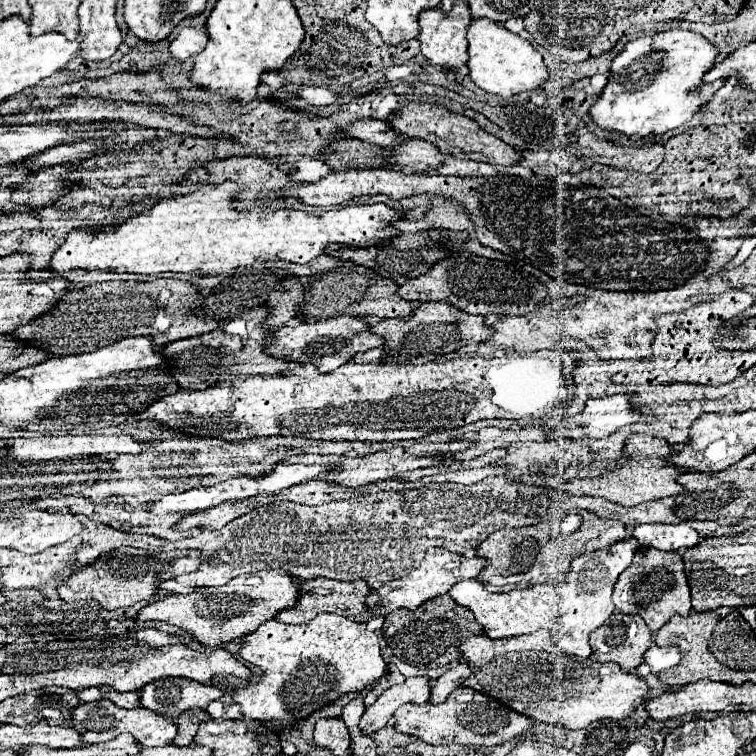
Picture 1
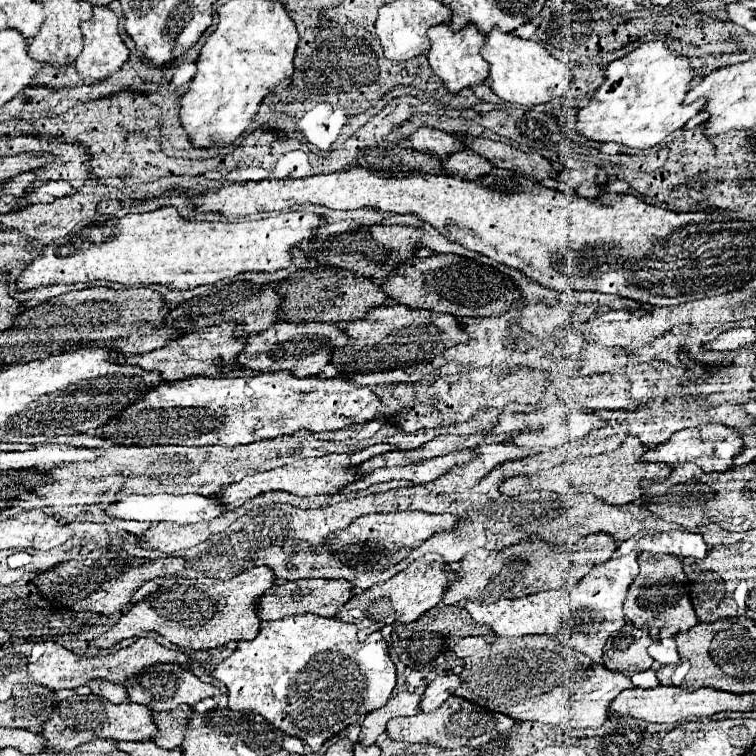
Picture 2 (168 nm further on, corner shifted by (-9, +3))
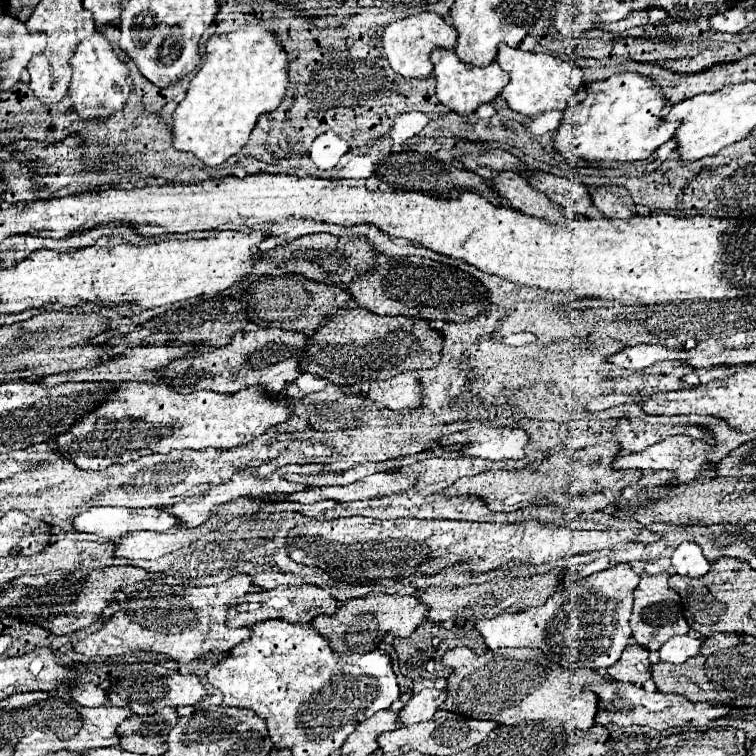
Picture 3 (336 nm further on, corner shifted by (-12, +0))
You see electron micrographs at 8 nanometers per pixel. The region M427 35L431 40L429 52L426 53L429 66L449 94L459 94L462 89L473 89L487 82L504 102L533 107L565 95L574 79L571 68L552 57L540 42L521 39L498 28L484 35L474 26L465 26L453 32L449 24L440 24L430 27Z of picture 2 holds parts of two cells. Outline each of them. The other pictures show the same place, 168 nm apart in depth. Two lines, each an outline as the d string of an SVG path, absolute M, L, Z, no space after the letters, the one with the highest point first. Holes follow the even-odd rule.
M440 24L430 27L427 35L431 40L429 52L426 53L429 66L442 81L447 93L459 94L462 89L473 89L476 85L487 82L490 63L482 55L485 35L474 26L465 26L460 31L453 32L449 24Z
M498 28L486 33L482 55L490 63L487 84L497 97L507 103L533 107L537 103L553 101L567 93L574 79L571 68L552 57L540 42L521 39L513 33L503 33Z

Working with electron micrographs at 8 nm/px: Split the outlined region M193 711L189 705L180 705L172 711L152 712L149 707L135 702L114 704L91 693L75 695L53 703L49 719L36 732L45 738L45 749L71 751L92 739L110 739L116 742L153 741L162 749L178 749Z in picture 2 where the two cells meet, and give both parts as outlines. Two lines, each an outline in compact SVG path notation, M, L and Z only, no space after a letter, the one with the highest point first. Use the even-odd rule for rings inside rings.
M91 693L75 695L53 703L49 719L36 732L45 738L45 749L71 751L92 739L110 739L116 742L150 741L157 734L157 726L149 707L135 702L114 704Z
M180 705L172 711L152 712L152 719L157 726L157 734L151 738L157 747L178 749L187 729L187 722L193 711L189 705Z

